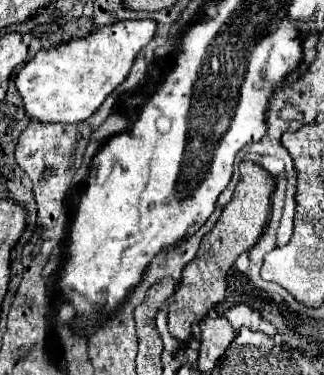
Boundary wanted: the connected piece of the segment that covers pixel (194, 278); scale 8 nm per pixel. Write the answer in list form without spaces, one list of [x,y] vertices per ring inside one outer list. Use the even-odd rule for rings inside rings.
[[[255,162],[239,164],[241,178],[233,192],[233,200],[223,208],[213,230],[201,240],[201,248],[193,262],[183,270],[183,278],[169,304],[169,332],[183,344],[191,338],[191,324],[199,322],[215,304],[225,298],[225,274],[233,266],[235,258],[247,252],[263,234],[271,210],[271,194],[275,190],[275,178]]]

